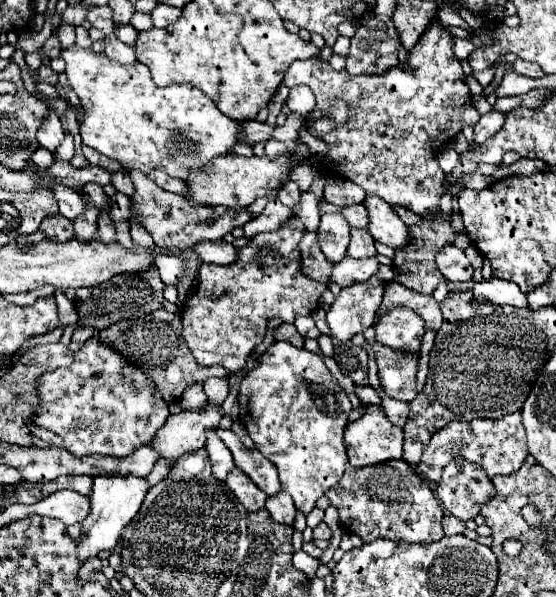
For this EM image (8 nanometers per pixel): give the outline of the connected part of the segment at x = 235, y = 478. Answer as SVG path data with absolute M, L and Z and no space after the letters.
M234 466L230 470L230 474L226 478L226 484L236 494L236 498L244 504L246 510L256 512L256 510L262 510L264 508L264 502L266 502L268 496L238 466Z

